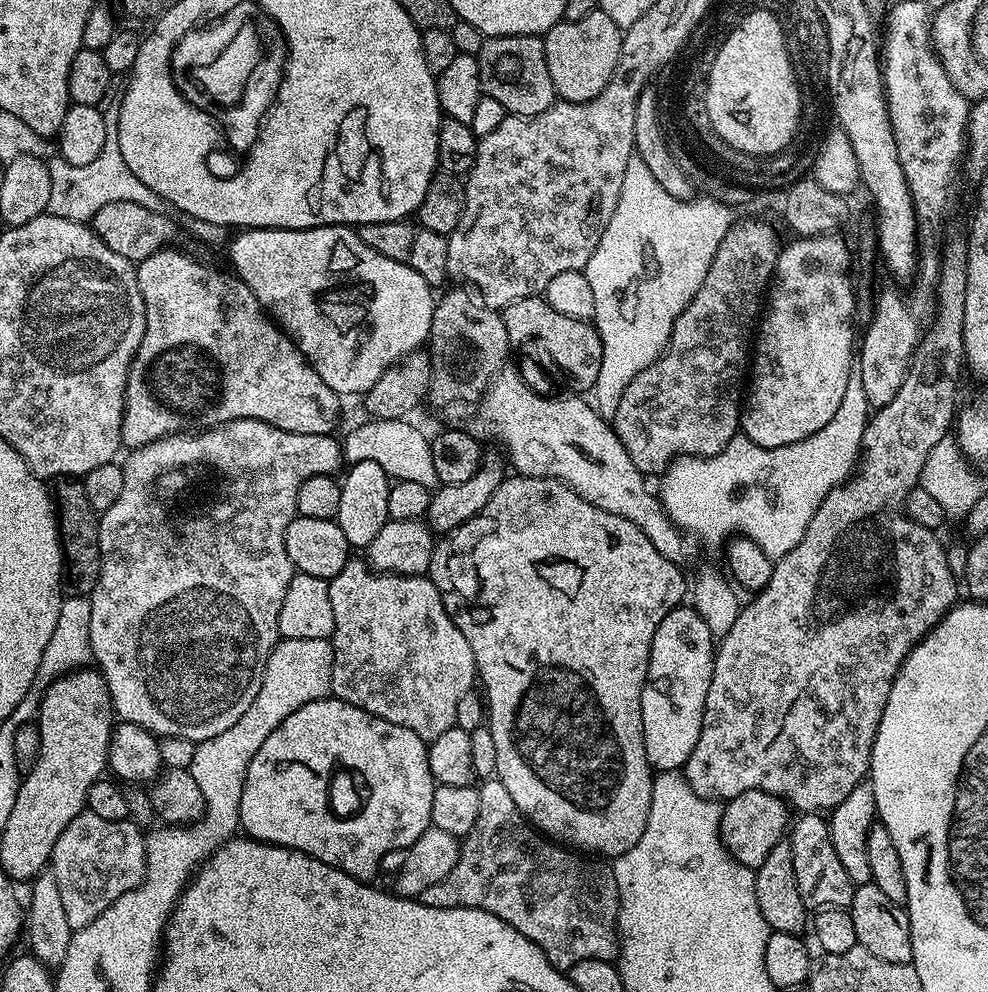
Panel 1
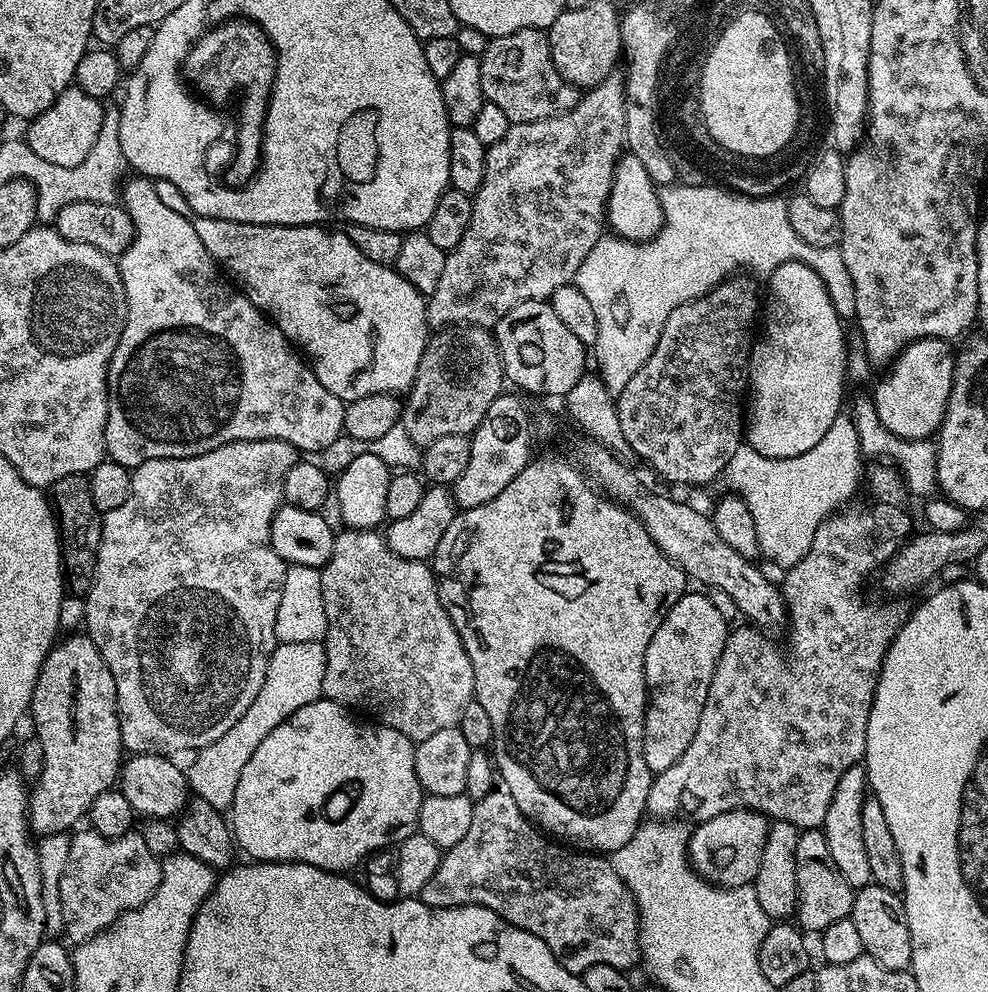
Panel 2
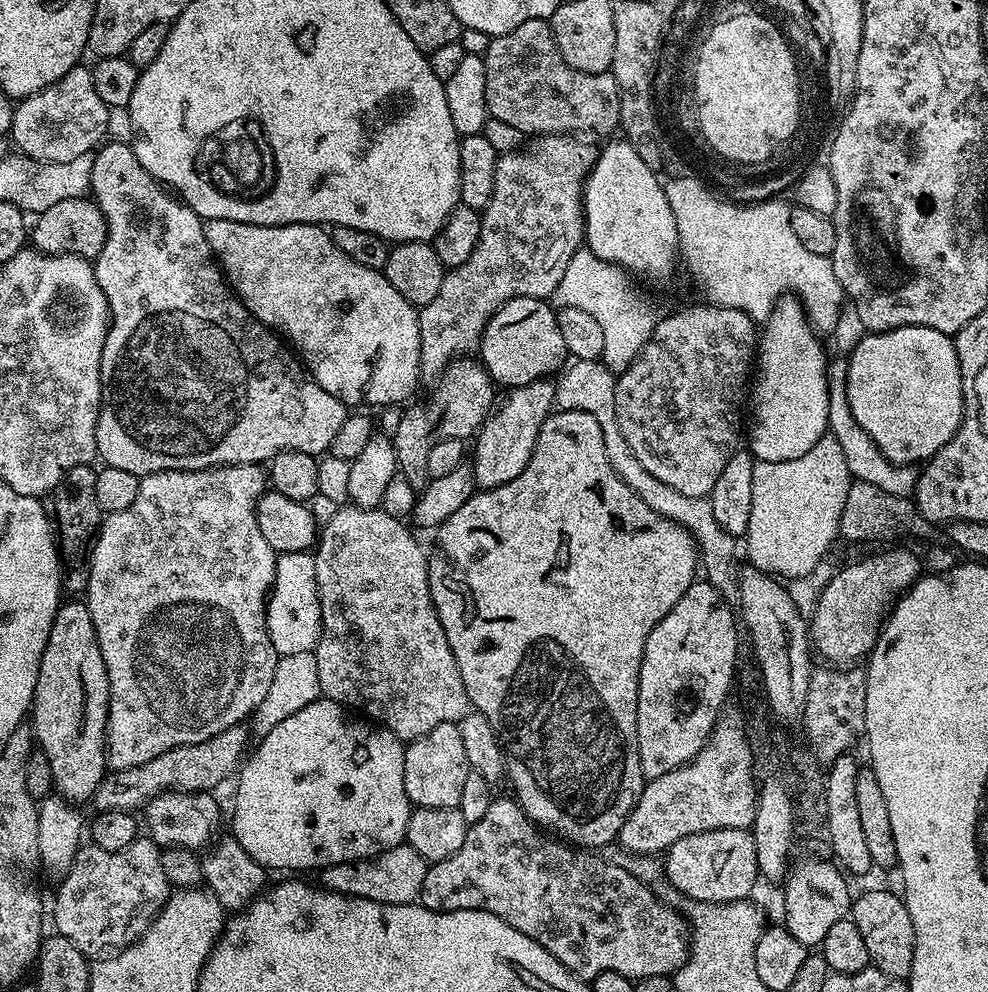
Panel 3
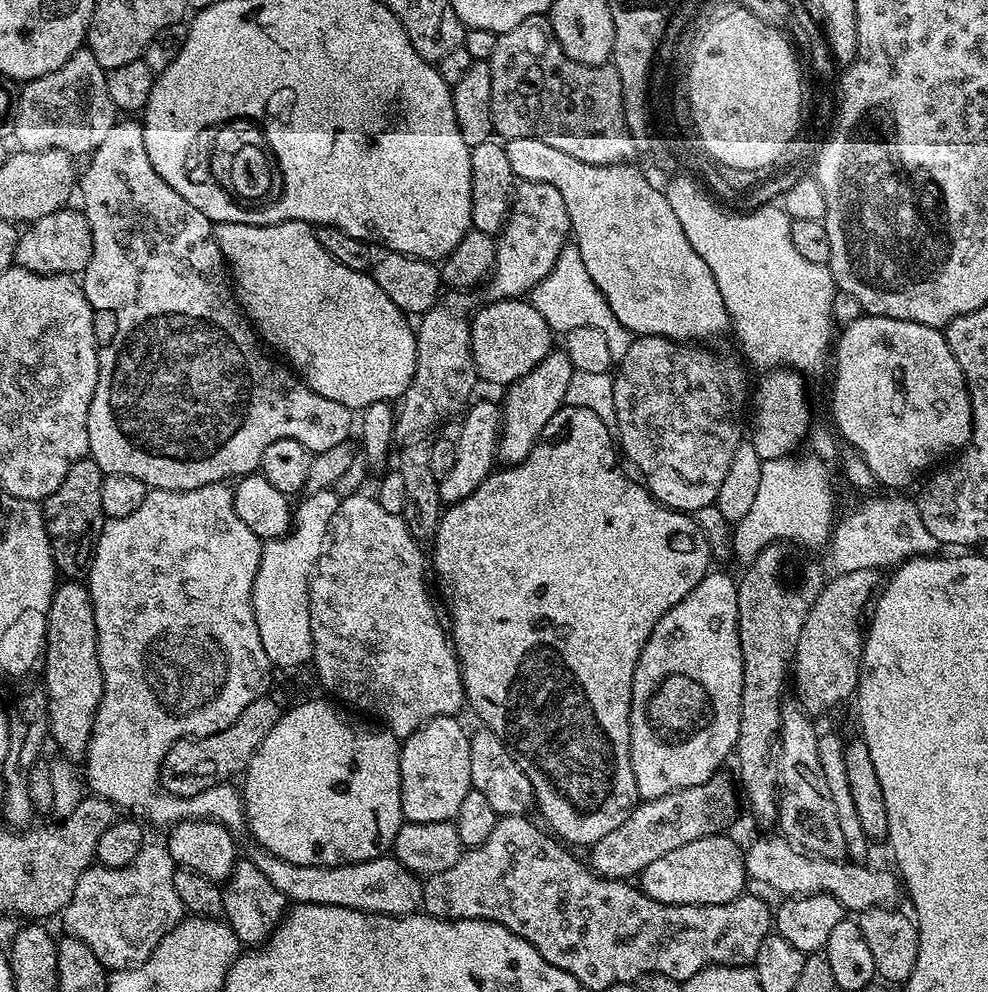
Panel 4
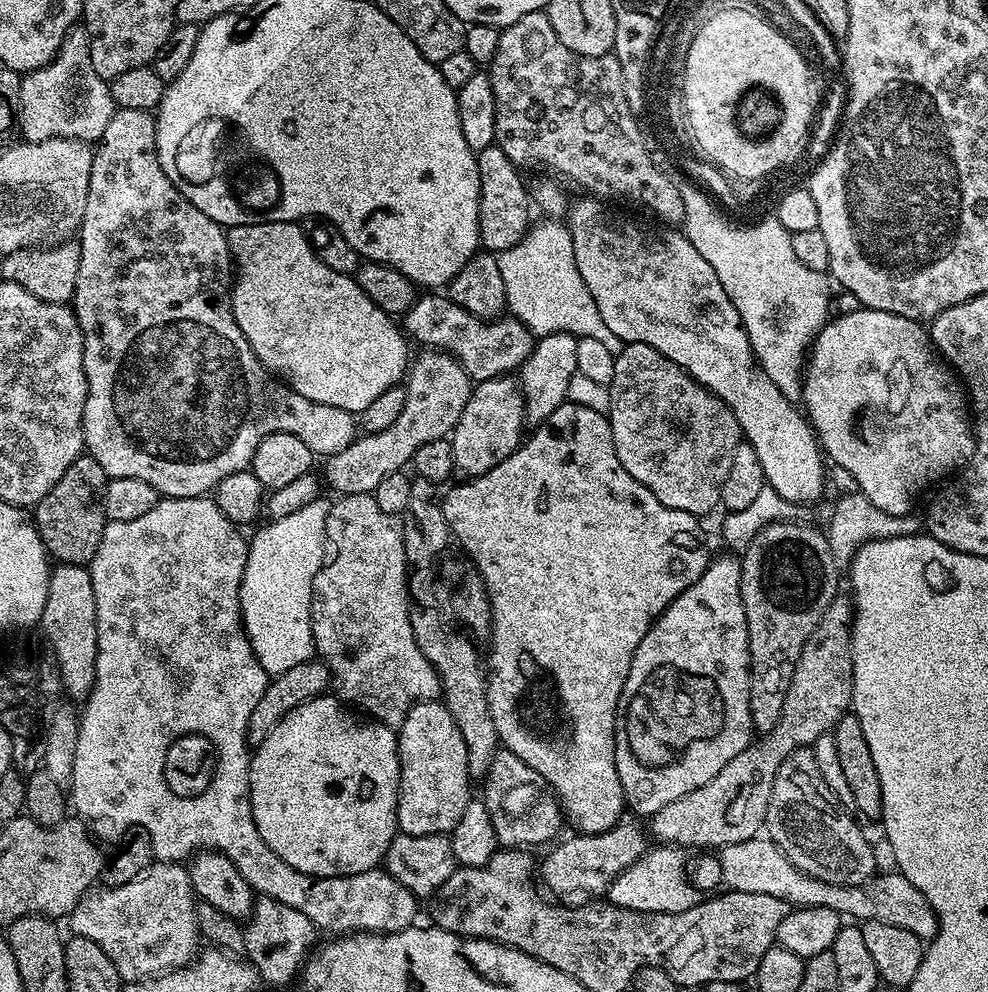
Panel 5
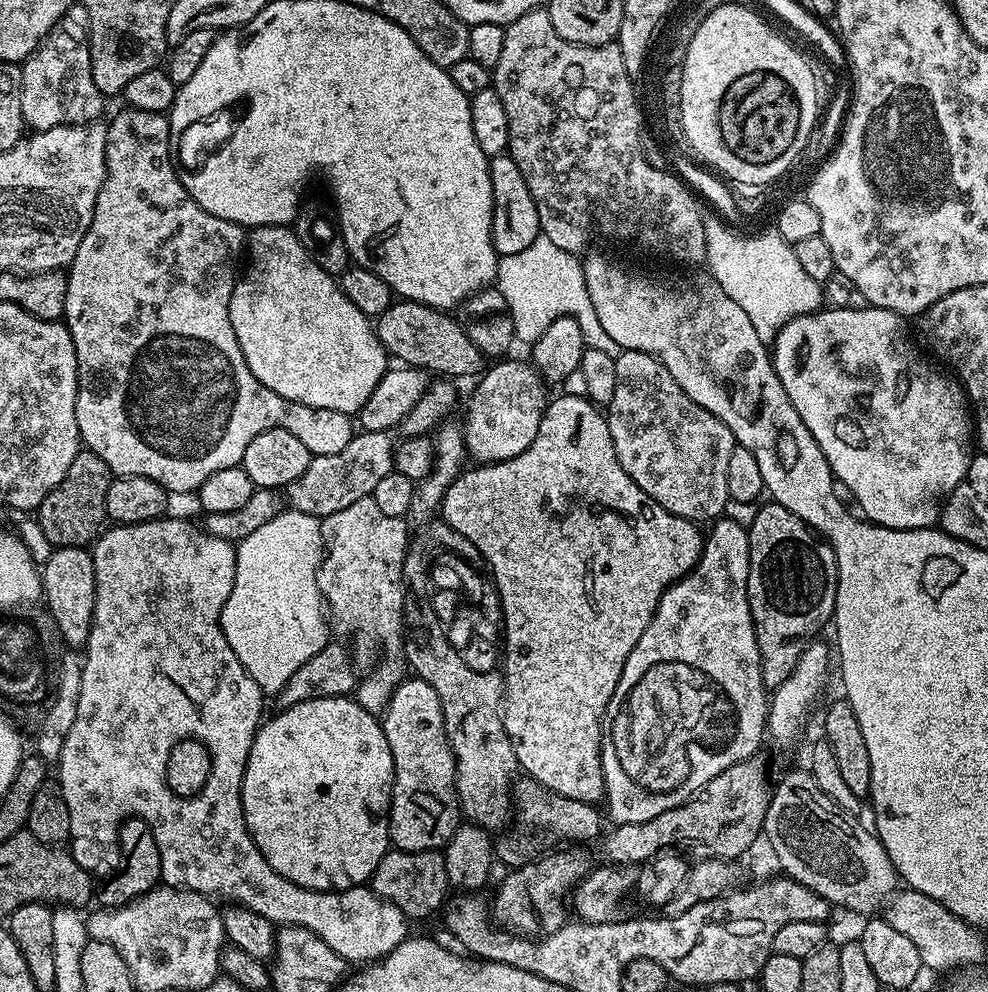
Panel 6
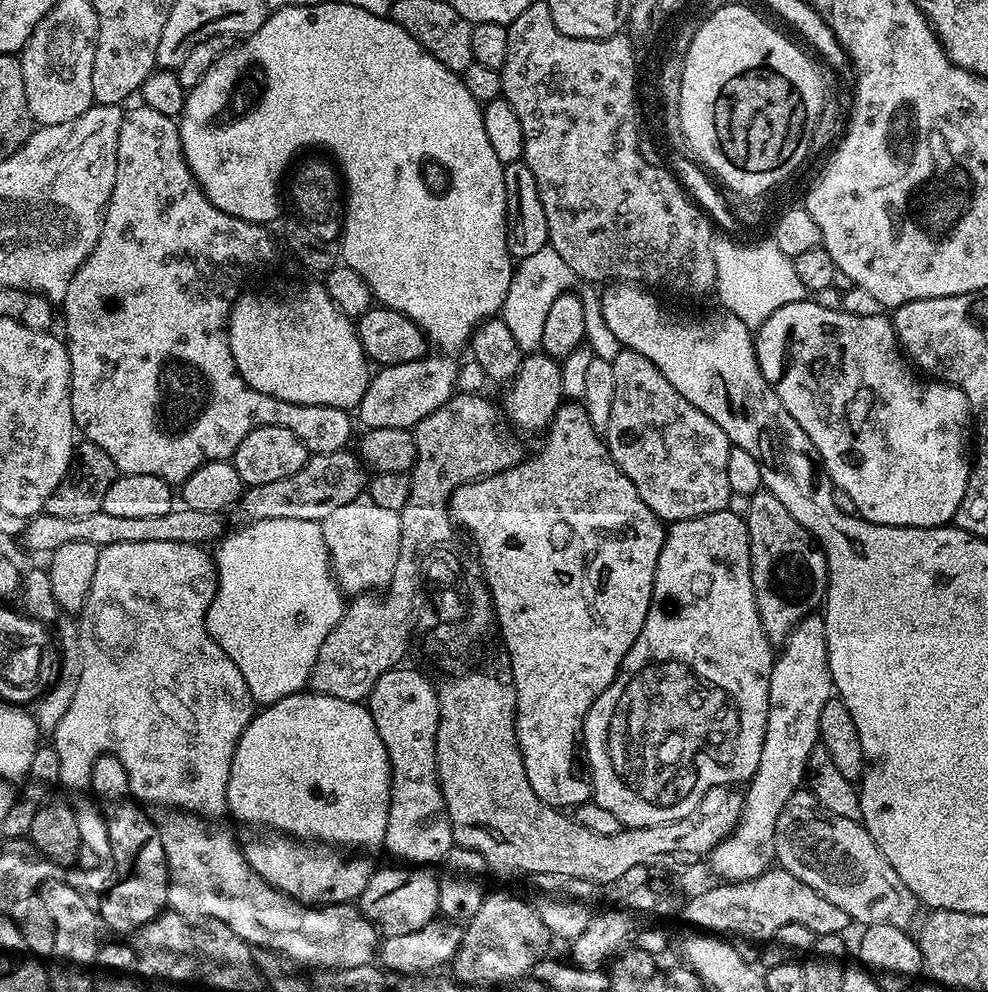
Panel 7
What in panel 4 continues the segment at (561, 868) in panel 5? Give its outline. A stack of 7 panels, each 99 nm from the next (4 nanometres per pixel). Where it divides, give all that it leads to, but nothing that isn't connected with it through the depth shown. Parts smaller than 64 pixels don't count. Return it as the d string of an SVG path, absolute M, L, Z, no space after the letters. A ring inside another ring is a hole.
M713 778L705 784L667 792L662 798L637 803L618 830L610 830L606 838L591 845L592 871L611 880L636 878L646 866L650 866L650 862L654 862L654 858L662 858L662 854L670 854L670 850L678 850L678 846L686 846L686 842L723 833L724 823L736 812L738 792L734 784L732 789L730 781L720 779Z

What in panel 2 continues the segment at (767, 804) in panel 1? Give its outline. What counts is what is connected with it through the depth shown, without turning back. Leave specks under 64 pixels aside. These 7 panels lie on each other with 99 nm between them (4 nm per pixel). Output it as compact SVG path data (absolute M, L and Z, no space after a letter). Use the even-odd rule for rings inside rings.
M735 808L726 814L699 821L696 828L691 829L688 838L688 859L692 861L692 869L711 884L722 888L741 888L752 884L758 874L758 866L762 866L762 850L766 850L769 823L769 817L763 812L755 812L752 808Z

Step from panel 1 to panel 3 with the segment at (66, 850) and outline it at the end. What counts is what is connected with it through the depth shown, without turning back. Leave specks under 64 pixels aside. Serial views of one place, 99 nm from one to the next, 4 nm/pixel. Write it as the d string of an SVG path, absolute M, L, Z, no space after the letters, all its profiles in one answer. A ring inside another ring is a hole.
M137 838L130 846L126 846L126 850L118 850L117 852L102 850L94 843L89 843L87 846L81 847L68 872L65 873L59 881L61 884L60 889L56 892L55 931L59 933L59 935L70 938L70 942L74 942L74 946L78 946L78 950L82 950L85 956L89 958L100 958L105 954L111 953L113 950L127 948L129 944L135 944L136 941L143 936L146 929L148 929L148 925L152 922L152 917L163 910L164 904L168 901L170 895L170 885L166 874L162 871L162 858L160 857L160 853L161 849L158 847L156 841L151 838Z

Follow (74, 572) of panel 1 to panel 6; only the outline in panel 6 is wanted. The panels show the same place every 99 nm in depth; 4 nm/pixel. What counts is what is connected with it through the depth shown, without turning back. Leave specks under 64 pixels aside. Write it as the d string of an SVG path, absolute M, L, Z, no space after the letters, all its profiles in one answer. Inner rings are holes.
M82 450L76 455L74 462L70 462L70 470L66 470L66 478L42 498L40 507L34 512L34 516L40 519L40 532L49 540L49 545L83 548L99 537L106 524L106 490L110 490L112 479L112 472L98 454Z

